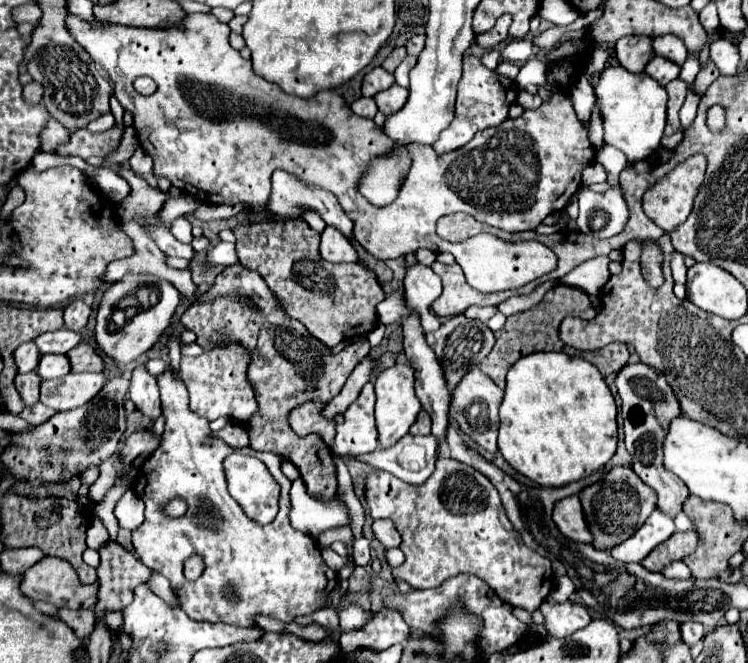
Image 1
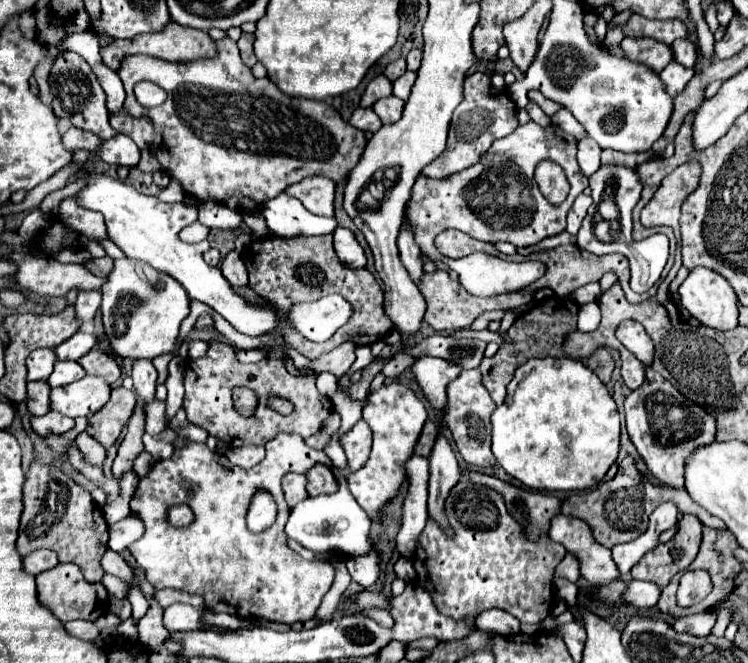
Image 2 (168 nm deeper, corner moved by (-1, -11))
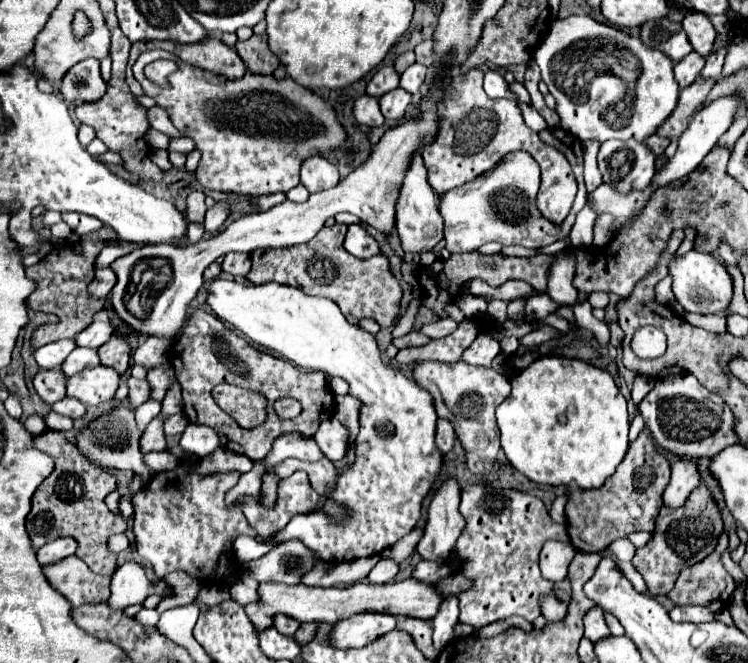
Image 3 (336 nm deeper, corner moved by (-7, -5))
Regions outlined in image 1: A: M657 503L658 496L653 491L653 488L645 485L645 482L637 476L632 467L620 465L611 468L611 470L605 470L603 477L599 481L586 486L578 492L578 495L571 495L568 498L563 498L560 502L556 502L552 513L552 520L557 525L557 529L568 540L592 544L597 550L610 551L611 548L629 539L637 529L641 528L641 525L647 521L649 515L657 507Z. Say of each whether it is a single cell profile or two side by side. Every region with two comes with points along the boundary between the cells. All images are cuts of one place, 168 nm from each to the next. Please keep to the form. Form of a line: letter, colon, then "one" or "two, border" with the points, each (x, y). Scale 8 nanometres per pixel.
A: two, border (578, 495), (585, 522), (592, 535), (592, 543)

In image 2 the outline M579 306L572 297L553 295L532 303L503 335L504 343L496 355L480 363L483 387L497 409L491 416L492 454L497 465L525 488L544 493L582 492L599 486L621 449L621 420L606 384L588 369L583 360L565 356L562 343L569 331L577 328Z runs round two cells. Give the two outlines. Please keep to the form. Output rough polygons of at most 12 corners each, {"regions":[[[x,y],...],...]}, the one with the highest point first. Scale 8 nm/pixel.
{"regions":[[[572,297],[532,303],[479,366],[503,405],[515,371],[534,358],[561,358],[577,328]],[[534,358],[491,416],[525,488],[599,486],[621,449],[606,384]]]}

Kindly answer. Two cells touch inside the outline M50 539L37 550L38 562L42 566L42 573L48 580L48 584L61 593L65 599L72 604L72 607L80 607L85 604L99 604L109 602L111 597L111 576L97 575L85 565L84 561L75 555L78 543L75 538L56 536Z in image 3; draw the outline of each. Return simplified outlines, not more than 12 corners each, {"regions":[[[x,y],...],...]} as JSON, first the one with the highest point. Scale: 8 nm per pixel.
{"regions":[[[56,536],[37,550],[40,566],[57,563],[76,553],[78,543]],[[75,554],[42,566],[73,608],[109,602],[111,576]]]}

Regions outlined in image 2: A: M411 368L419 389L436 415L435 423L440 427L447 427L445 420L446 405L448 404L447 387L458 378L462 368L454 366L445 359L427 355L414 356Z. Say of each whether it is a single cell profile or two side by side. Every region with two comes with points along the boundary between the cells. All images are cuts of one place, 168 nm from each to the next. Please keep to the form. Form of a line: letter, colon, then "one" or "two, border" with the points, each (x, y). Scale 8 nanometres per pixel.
A: one

